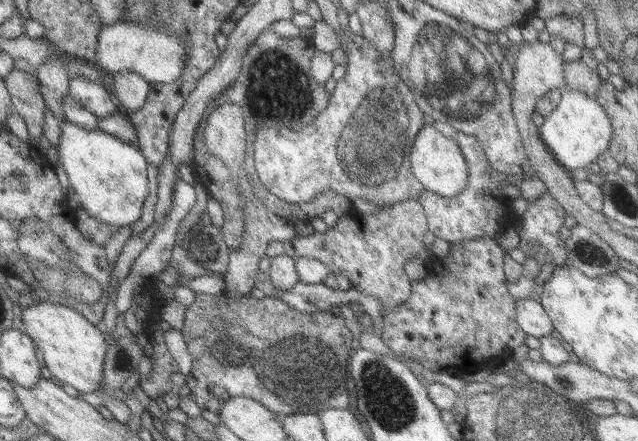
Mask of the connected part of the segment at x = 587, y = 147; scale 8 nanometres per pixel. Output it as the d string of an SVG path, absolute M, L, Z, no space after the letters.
M575 89L561 92L555 108L542 117L538 132L553 159L569 173L573 169L586 169L588 163L595 161L595 158L608 151L611 136L613 136L609 117L601 109L601 105L593 96L587 97Z

